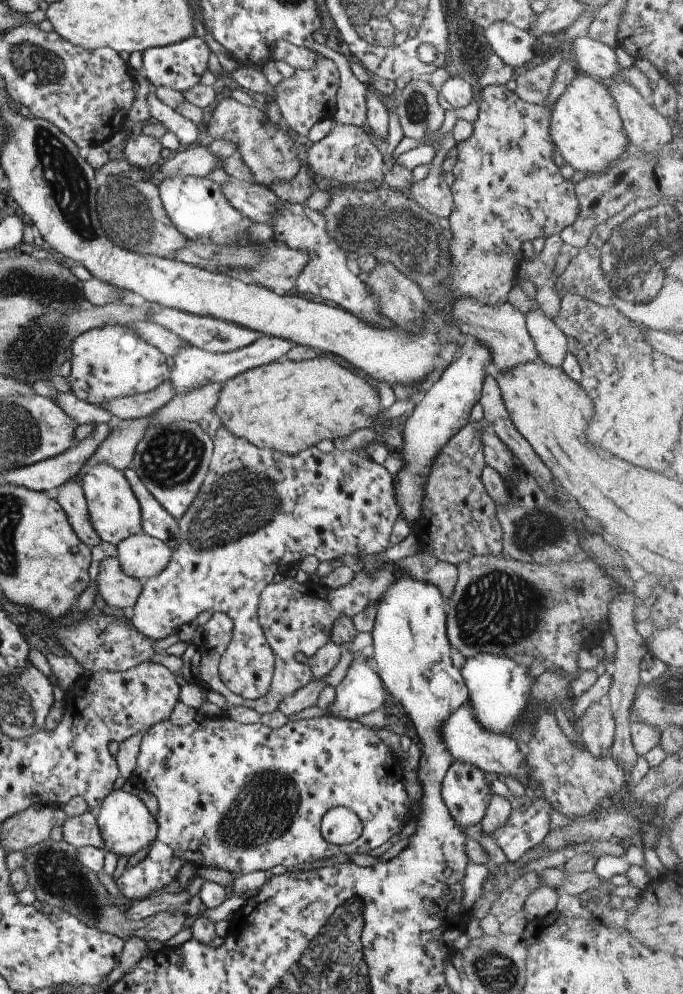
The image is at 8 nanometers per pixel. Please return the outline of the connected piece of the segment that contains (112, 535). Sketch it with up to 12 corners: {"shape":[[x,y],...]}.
{"shape":[[100,463],[80,482],[91,523],[117,545],[143,532],[122,471]]}

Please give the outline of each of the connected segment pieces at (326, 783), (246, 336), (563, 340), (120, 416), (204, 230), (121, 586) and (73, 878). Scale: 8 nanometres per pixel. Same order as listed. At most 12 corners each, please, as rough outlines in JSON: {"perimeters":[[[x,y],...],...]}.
{"perimeters":[[[200,714],[143,734],[159,832],[129,900],[400,832],[401,760],[360,721]],[[154,302],[148,319],[192,347],[229,353],[263,333]],[[542,310],[526,314],[542,362],[560,367],[567,336]],[[169,378],[150,392],[104,401],[116,421],[142,419],[174,396]],[[176,175],[157,182],[170,220],[190,241],[225,247],[274,237],[223,186]],[[117,557],[99,562],[98,592],[111,607],[131,611],[143,582]],[[64,839],[22,851],[49,911],[121,938],[165,944],[187,913],[132,920]]]}

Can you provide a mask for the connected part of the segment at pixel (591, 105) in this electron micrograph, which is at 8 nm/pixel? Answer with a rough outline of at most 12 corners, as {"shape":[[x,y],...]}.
{"shape":[[576,75],[551,110],[555,150],[604,173],[631,151],[608,84]]}

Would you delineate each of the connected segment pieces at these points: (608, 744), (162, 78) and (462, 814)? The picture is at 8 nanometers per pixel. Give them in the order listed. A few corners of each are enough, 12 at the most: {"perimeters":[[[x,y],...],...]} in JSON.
{"perimeters":[[[592,704],[580,736],[592,757],[611,754],[615,737],[612,711]],[[194,36],[142,52],[156,88],[182,93],[200,83],[210,52]],[[453,761],[441,795],[458,826],[484,818],[489,774]]]}

